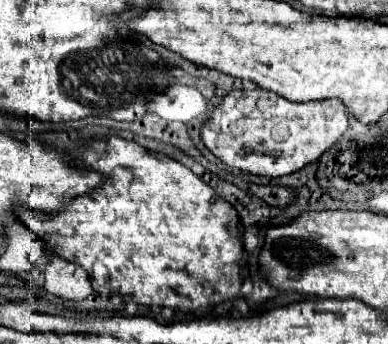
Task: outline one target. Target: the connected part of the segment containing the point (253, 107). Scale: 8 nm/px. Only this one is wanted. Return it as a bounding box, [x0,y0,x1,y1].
[201,89,345,177]

